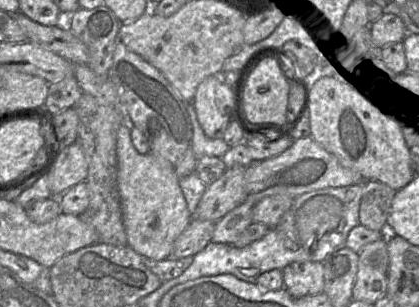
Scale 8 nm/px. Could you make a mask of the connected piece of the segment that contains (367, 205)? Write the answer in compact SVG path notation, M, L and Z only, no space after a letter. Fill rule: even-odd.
M378 180L364 181L363 196L359 207L360 224L371 230L381 231L385 237L388 227L387 217L396 192L395 189Z

